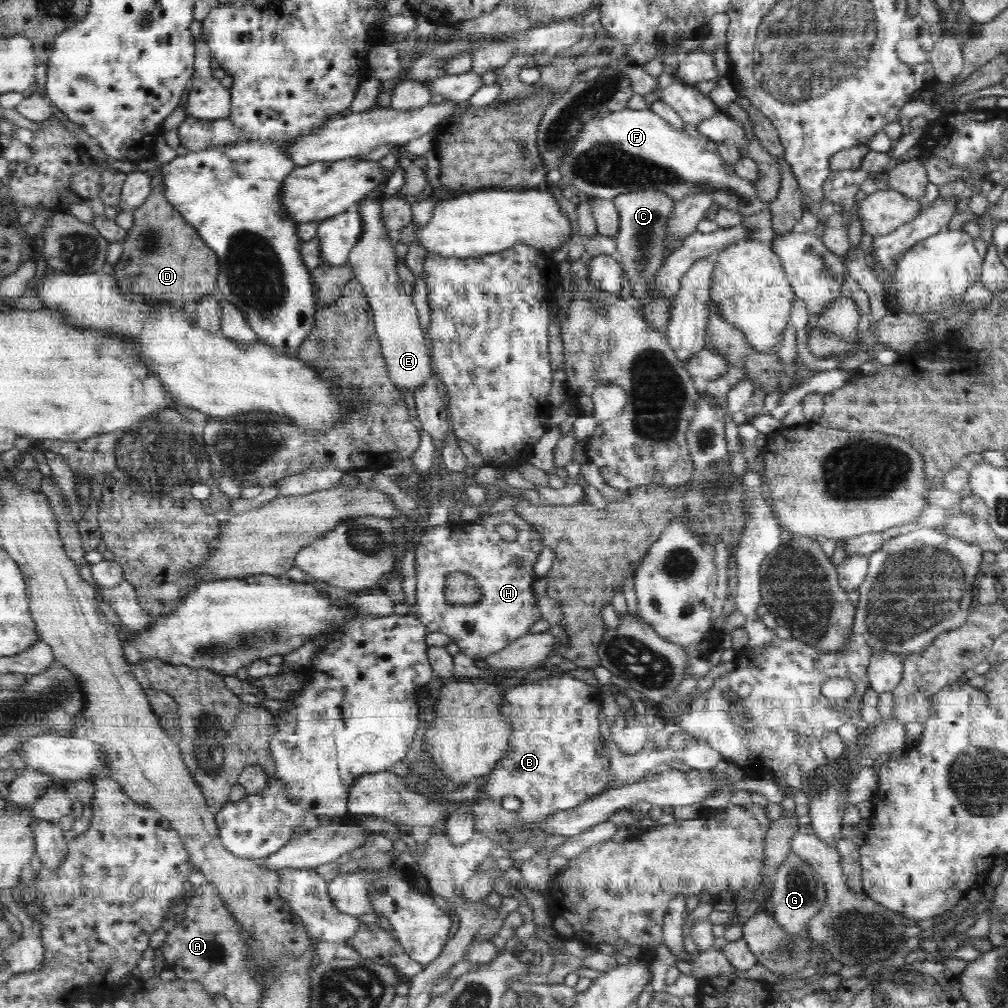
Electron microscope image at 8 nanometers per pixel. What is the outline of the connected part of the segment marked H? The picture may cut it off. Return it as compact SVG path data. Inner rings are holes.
M515 510L478 519L475 524L468 521L456 523L447 522L428 528L416 543L415 572L417 576L416 603L413 615L420 619L428 632L442 632L447 634L460 647L460 651L473 660L486 658L490 654L500 652L504 647L515 642L517 638L528 634L528 629L538 620L543 619L537 607L537 600L532 584L538 578L533 571L533 564L538 556L530 550L532 528L527 522L517 516ZM498 522L512 524L517 530L514 542L504 542L498 536ZM452 572L463 572L471 576L478 583L480 600L472 604L457 605L446 600L444 578Z

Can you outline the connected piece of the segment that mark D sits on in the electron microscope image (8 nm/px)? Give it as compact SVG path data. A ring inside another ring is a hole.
M164 184L152 189L150 197L131 216L134 225L128 230L123 253L114 264L114 277L120 290L144 295L152 301L166 301L178 308L214 294L219 258L196 229L166 201Z

